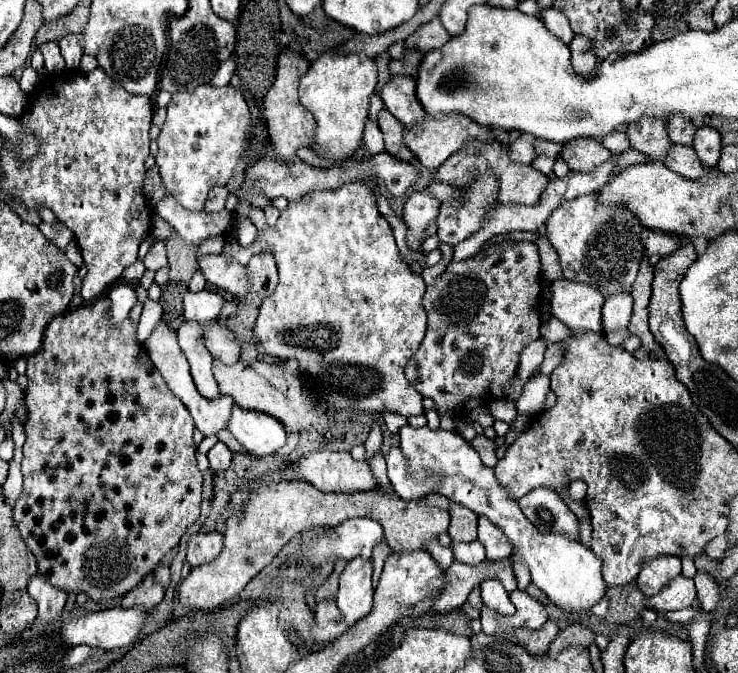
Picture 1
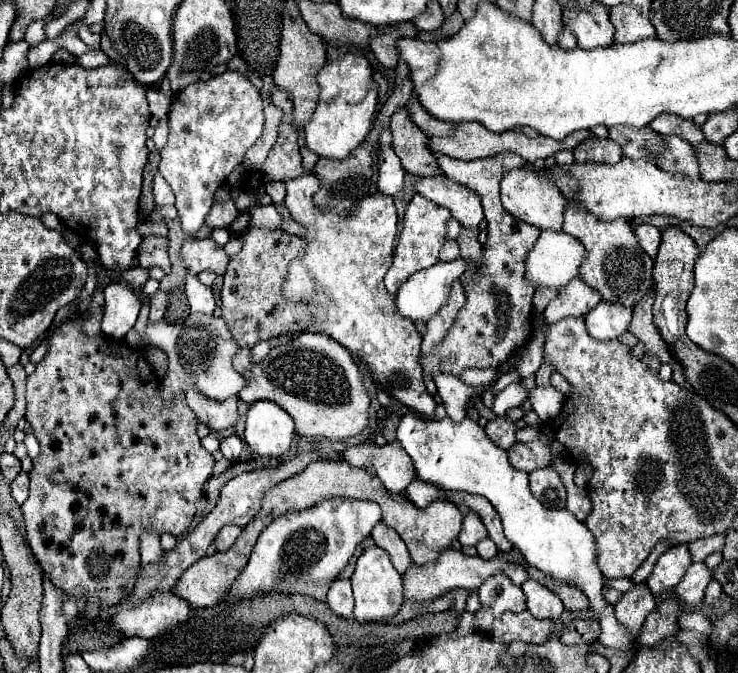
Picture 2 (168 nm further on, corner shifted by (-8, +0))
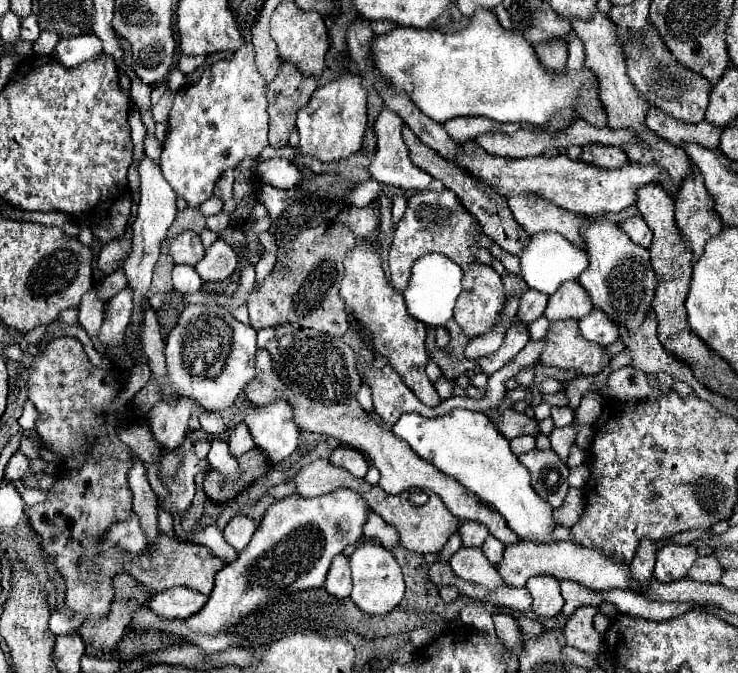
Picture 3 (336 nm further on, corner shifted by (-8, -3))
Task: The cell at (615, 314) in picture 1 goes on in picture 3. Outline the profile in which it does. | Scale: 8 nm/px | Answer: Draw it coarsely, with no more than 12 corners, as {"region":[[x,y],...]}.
{"region":[[592,309],[580,319],[588,341],[610,345],[620,337],[606,313]]}

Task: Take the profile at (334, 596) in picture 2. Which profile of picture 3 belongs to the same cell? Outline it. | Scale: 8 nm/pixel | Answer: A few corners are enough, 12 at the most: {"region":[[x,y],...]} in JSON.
{"region":[[344,555],[334,559],[324,587],[336,599],[352,589],[350,565]]}

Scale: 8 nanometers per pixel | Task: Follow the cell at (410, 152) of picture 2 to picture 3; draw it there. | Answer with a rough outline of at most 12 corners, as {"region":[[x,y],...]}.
{"region":[[406,125],[410,161],[456,193],[484,235],[512,255],[530,237],[506,199],[486,197],[466,171],[444,161]]}

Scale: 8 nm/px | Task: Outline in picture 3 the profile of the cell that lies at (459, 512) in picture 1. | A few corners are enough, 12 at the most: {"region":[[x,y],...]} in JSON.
{"region":[[466,521],[458,529],[466,547],[480,547],[490,535],[482,523]]}

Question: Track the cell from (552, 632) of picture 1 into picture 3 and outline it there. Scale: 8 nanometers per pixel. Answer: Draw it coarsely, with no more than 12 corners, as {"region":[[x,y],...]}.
{"region":[[526,615],[516,619],[518,629],[528,637],[542,633],[540,621]]}

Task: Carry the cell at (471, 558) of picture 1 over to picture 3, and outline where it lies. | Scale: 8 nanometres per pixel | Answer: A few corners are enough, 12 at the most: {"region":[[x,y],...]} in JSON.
{"region":[[488,537],[482,545],[490,563],[498,563],[504,545],[496,537]]}

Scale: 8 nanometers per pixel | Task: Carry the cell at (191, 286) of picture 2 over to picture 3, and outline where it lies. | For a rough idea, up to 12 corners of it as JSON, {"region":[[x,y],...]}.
{"region":[[176,265],[174,289],[184,295],[202,291],[196,269]]}

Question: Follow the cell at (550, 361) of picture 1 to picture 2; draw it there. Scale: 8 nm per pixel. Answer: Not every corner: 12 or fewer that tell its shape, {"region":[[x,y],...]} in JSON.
{"region":[[544,362],[536,376],[536,386],[548,386],[552,366]]}

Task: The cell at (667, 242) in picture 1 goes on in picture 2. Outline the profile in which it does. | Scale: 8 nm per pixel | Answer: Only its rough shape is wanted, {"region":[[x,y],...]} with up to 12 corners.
{"region":[[638,224],[634,234],[650,258],[656,256],[662,234],[652,224]]}

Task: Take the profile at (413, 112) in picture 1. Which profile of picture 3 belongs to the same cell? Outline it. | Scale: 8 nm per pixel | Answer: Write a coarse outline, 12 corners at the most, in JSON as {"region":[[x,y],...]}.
{"region":[[458,117],[444,123],[456,143],[480,133],[514,133],[520,123],[496,123],[486,117]]}

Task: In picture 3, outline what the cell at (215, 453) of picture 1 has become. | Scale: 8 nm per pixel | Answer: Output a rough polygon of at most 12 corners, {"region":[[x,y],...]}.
{"region":[[244,423],[236,425],[228,439],[234,457],[254,447]]}

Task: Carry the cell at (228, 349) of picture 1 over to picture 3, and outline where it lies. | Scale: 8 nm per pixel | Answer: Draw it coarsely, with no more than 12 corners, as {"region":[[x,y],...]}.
{"region":[[266,349],[256,353],[256,377],[244,387],[254,405],[282,399],[288,389]]}

